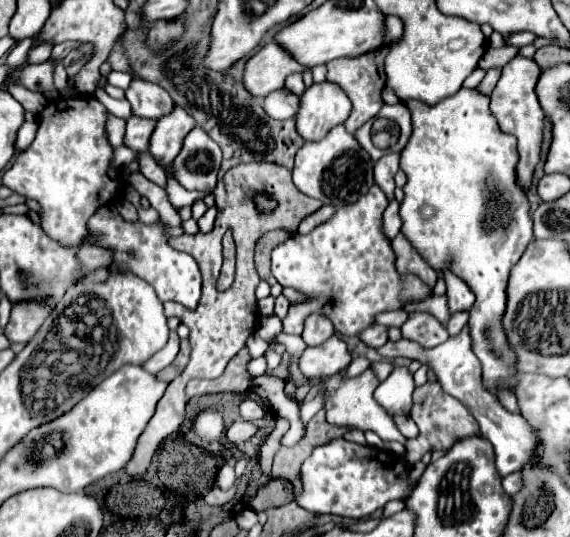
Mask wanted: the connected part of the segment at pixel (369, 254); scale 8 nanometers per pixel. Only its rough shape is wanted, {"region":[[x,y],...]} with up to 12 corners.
{"region":[[371,186],[327,224],[273,250],[277,282],[357,336],[377,312],[431,294],[395,272]]}

